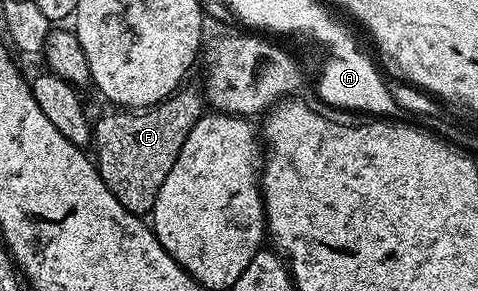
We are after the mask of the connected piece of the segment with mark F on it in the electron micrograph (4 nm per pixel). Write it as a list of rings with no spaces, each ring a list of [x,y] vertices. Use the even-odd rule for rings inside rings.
[[[181,87],[172,93],[167,100],[152,108],[143,110],[108,110],[104,117],[95,121],[92,130],[94,163],[100,171],[102,182],[134,215],[143,217],[151,213],[154,202],[158,198],[158,190],[162,190],[162,182],[166,182],[170,170],[174,170],[174,162],[178,162],[178,153],[190,138],[190,130],[198,123],[206,112],[206,101],[199,87]]]

